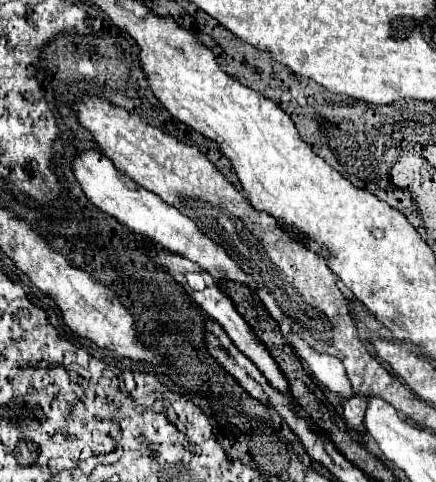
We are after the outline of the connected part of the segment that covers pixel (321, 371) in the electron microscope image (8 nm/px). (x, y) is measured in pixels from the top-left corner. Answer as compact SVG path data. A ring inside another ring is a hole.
M291 336L291 340L293 340L293 346L297 348L299 356L307 362L309 372L321 384L325 384L331 392L335 392L339 396L351 396L353 394L349 378L345 374L345 368L343 368L343 364L335 356L319 354L319 352L311 350L299 336Z

